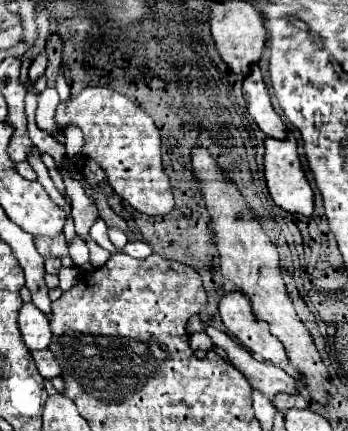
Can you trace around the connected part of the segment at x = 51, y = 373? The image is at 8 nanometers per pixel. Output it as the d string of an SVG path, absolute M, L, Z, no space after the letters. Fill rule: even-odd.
M40 350L40 352L32 352L32 358L36 362L36 368L40 370L40 374L44 378L54 378L54 376L60 376L60 368L52 356L50 350Z

